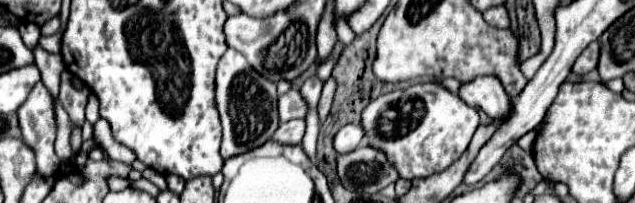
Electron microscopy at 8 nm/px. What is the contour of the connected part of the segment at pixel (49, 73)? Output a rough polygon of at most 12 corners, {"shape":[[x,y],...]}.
{"shape":[[33,50],[41,82],[59,94],[63,58],[45,52]]}

